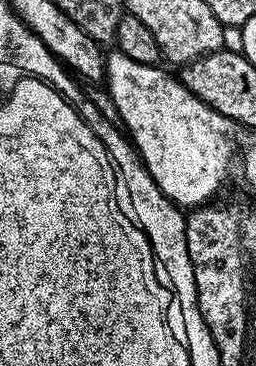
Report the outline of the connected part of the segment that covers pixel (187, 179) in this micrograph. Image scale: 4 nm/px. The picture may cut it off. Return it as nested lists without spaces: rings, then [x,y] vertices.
[[[118,49],[112,50],[107,55],[107,78],[105,80],[105,88],[113,99],[113,104],[117,105],[117,110],[121,115],[121,121],[124,122],[126,134],[132,143],[135,144],[135,150],[143,159],[143,164],[147,166],[147,171],[153,177],[155,185],[161,189],[161,193],[165,193],[165,197],[169,197],[172,203],[183,209],[194,209],[210,204],[211,199],[223,187],[223,182],[227,179],[227,174],[231,171],[231,158],[235,155],[235,143],[231,140],[230,131],[233,130],[233,124],[221,113],[217,113],[209,105],[205,105],[205,101],[198,99],[190,89],[185,86],[182,78],[170,75],[167,71],[162,71],[159,65],[141,65],[141,61],[132,61],[130,57],[125,57],[125,53],[121,53]]]

